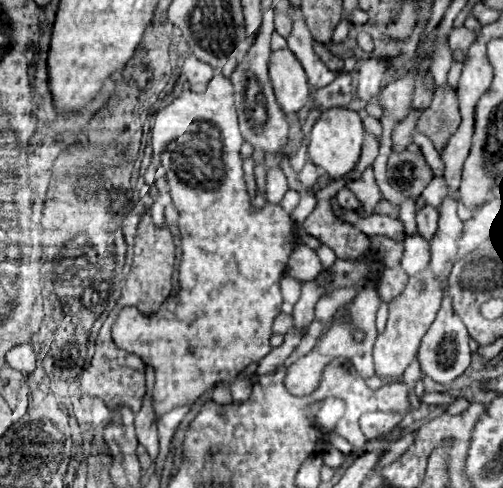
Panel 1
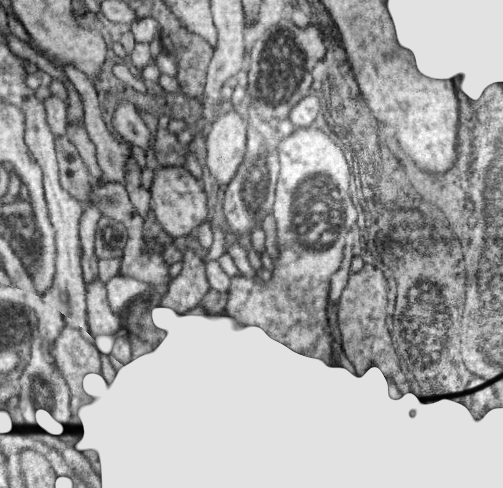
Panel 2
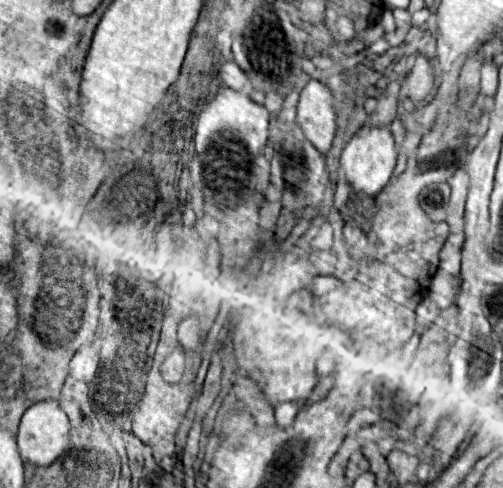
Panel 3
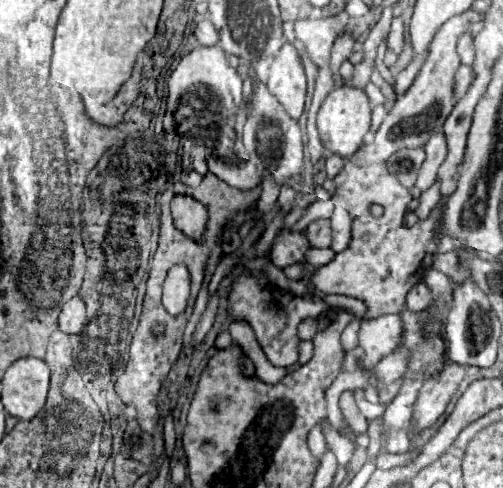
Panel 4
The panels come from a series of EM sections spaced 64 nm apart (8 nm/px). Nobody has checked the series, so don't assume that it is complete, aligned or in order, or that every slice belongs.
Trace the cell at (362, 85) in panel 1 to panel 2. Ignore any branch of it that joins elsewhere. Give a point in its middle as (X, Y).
(126, 122)

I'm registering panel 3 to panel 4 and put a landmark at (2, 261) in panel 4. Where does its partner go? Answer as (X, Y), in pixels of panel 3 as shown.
(16, 305)

